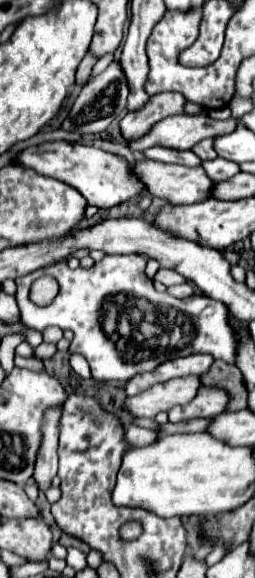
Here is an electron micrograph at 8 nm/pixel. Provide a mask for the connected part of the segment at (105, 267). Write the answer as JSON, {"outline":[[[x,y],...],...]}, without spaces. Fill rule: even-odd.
{"outline":[[[126,254],[126,256],[104,256],[100,262],[96,262],[92,268],[68,268],[66,262],[56,262],[52,266],[40,268],[38,272],[26,274],[24,278],[16,280],[16,302],[20,308],[20,318],[28,328],[34,328],[42,332],[48,326],[58,326],[62,330],[72,330],[74,340],[70,346],[70,352],[82,354],[92,370],[92,378],[96,382],[108,382],[108,380],[130,380],[136,374],[154,372],[162,362],[190,356],[190,354],[212,354],[214,360],[224,360],[234,364],[236,354],[236,336],[234,328],[228,322],[226,308],[222,302],[212,300],[202,294],[194,294],[186,300],[172,298],[168,294],[158,294],[152,286],[152,280],[144,272],[146,258],[138,254]],[[42,274],[50,274],[58,280],[60,292],[48,306],[36,306],[30,300],[30,286],[36,278]]]}

